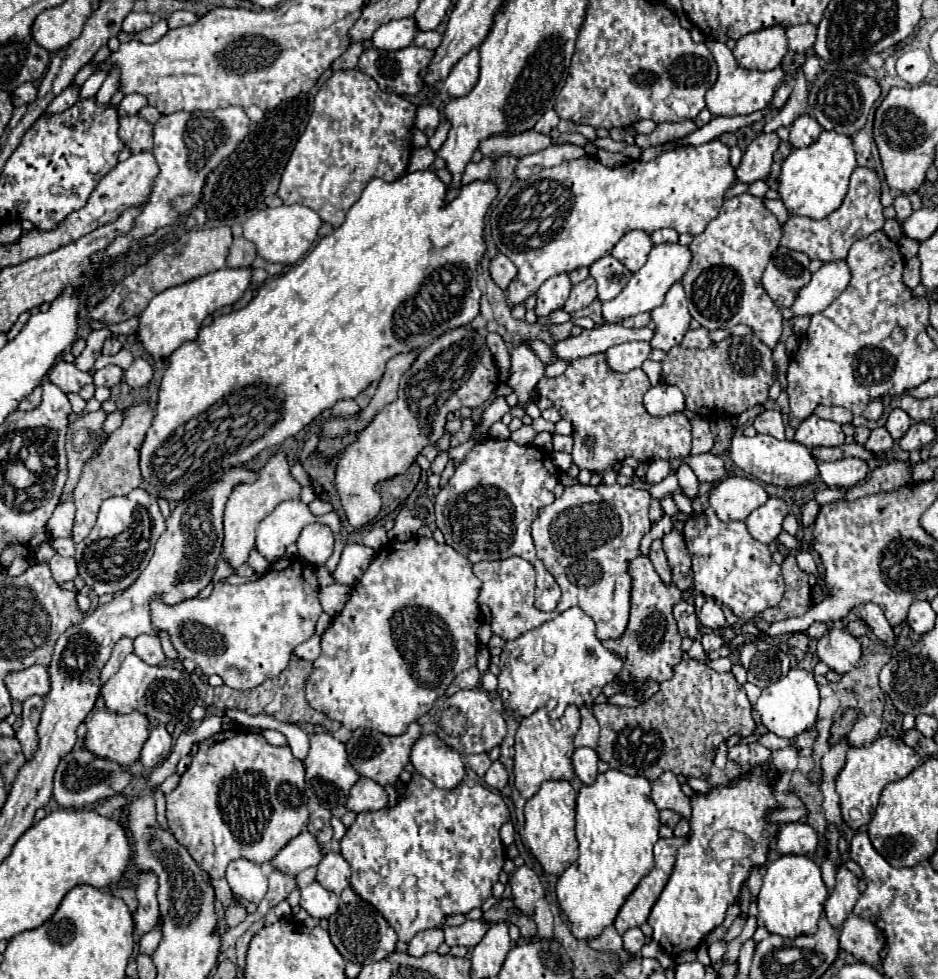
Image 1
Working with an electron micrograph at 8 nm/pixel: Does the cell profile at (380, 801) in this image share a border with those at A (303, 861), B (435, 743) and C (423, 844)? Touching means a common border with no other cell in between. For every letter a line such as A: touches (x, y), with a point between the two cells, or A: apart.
A: apart
B: apart
C: touches (371, 811)

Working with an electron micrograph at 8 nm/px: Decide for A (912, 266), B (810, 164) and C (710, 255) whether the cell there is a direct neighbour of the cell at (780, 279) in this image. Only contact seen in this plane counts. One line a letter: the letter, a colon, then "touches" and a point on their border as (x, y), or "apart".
A: apart
B: apart
C: touches (763, 286)

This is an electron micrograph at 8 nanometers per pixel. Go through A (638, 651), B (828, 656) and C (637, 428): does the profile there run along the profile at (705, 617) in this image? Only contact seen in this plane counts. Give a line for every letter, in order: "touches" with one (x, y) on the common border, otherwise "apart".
A: apart
B: apart
C: apart

